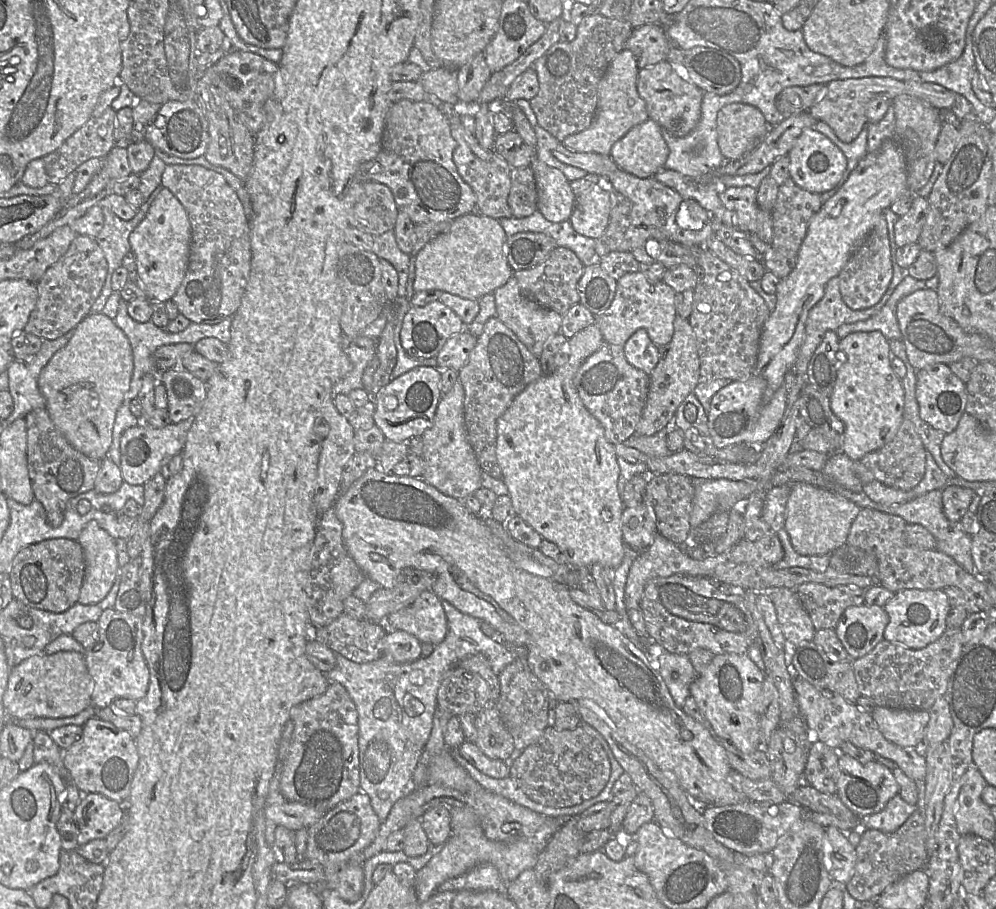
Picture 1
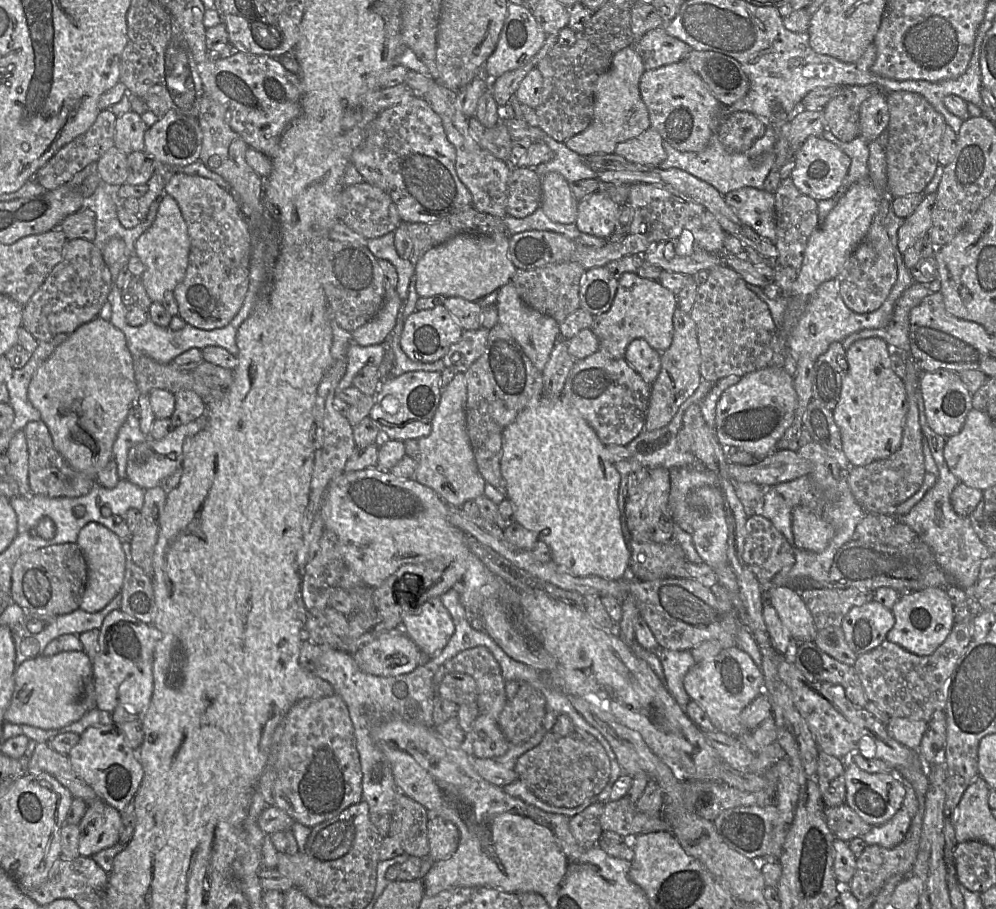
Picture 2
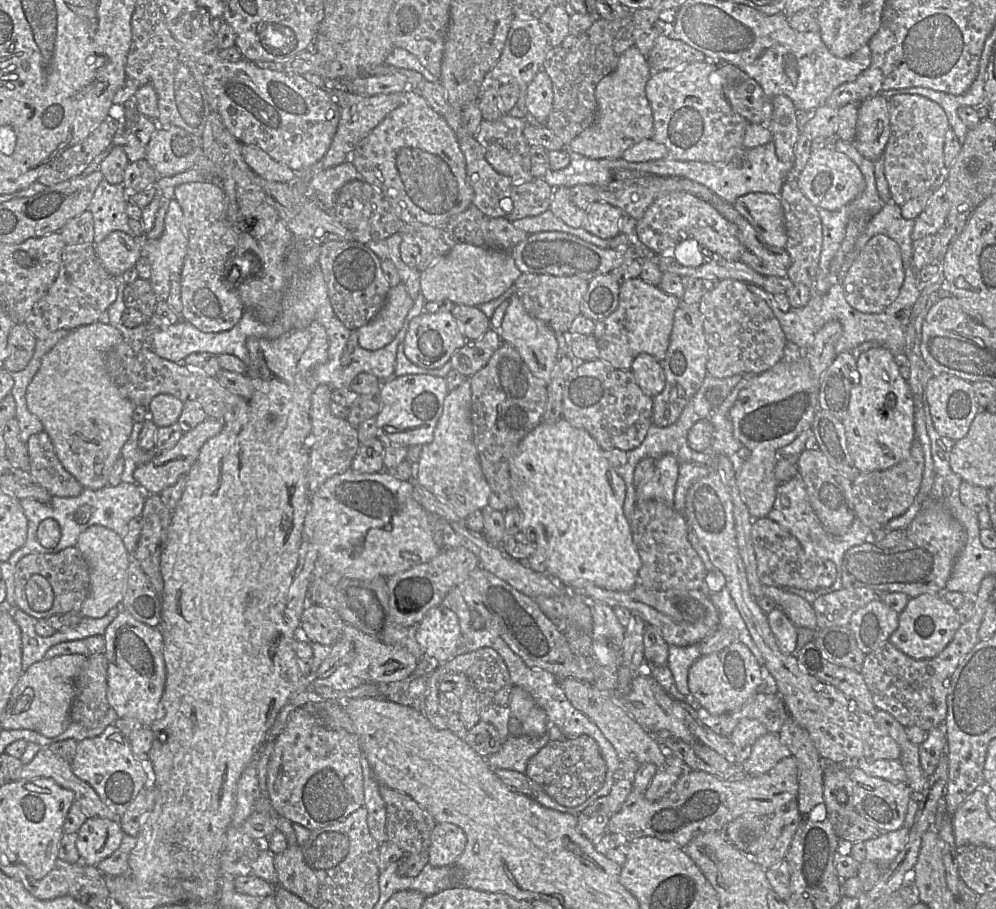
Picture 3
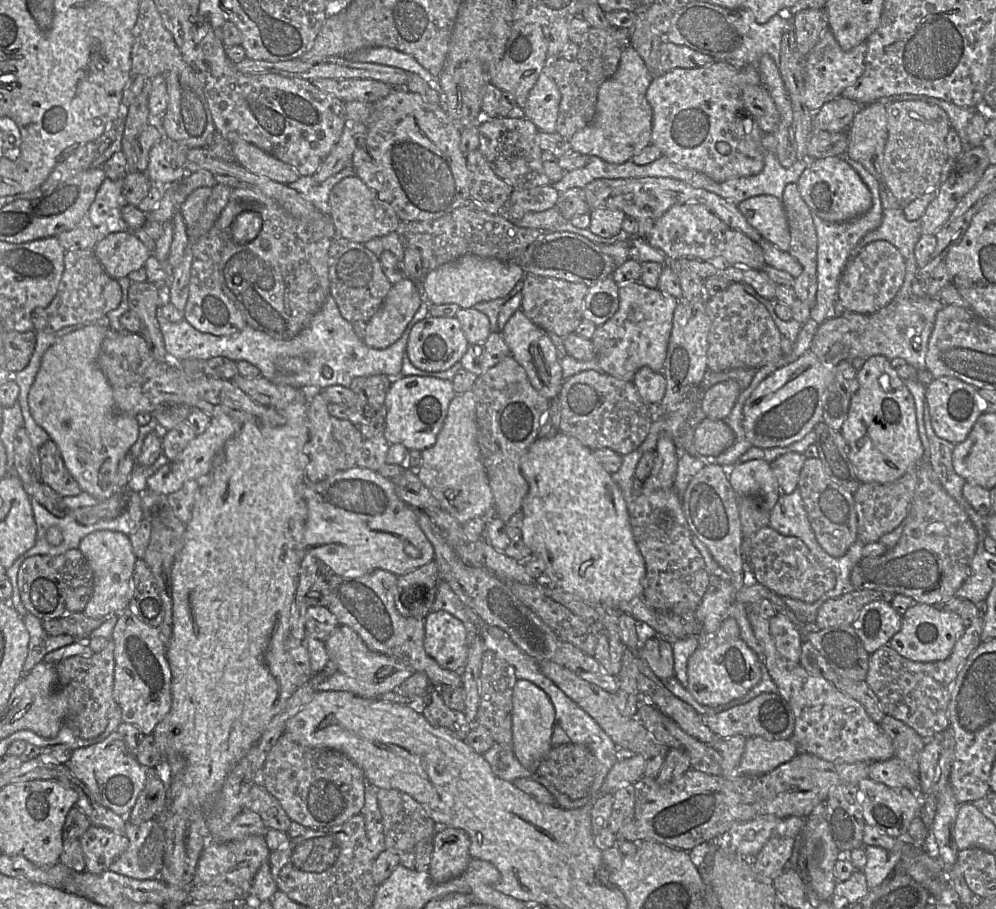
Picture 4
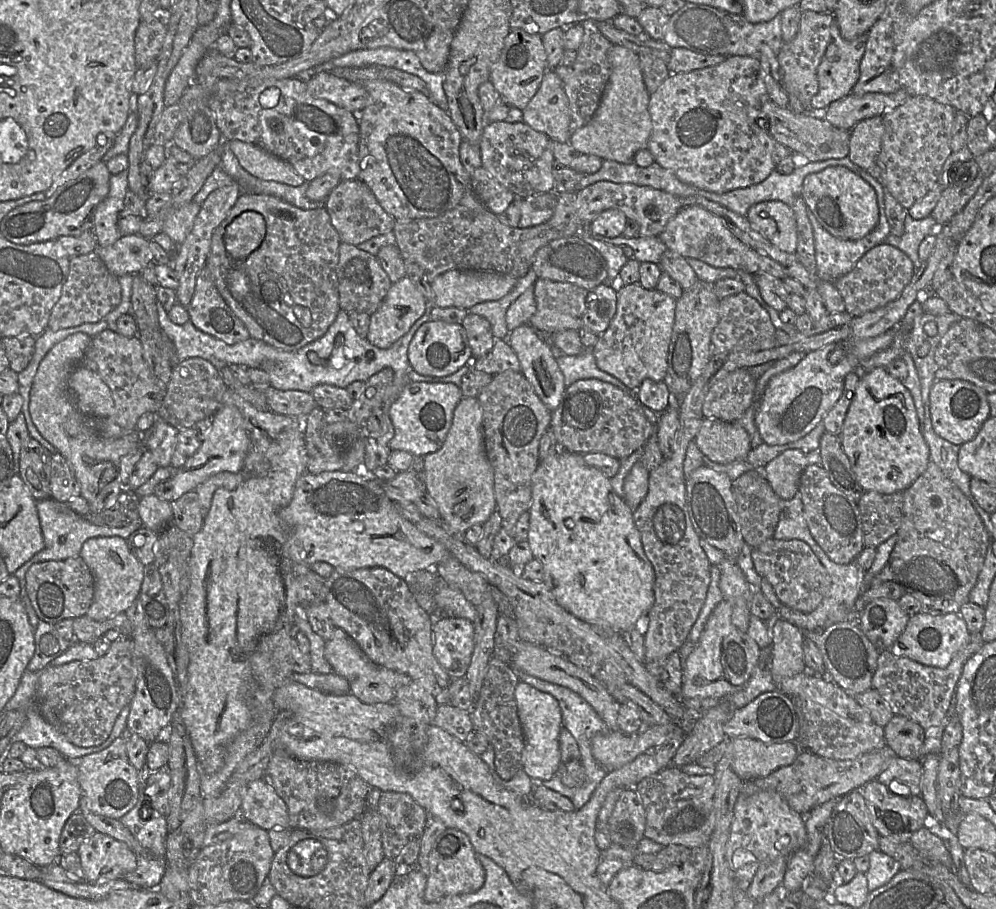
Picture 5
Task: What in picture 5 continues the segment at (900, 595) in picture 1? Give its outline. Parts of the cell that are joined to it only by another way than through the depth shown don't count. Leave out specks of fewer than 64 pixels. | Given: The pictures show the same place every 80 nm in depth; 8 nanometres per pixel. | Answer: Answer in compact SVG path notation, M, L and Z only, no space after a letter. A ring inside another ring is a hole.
M927 609L911 616L906 628L891 646L896 656L907 657L923 665L946 668L954 655L963 649L970 641L965 620L959 613L932 615Z

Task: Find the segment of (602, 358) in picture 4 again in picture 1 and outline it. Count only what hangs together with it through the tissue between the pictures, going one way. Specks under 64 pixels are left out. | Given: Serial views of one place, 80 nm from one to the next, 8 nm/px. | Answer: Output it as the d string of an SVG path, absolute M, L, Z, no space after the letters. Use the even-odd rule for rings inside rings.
M642 272L627 273L617 281L614 299L608 309L595 316L605 343L623 348L627 340L638 329L645 329L657 347L666 346L672 339L676 292L663 281L652 281Z

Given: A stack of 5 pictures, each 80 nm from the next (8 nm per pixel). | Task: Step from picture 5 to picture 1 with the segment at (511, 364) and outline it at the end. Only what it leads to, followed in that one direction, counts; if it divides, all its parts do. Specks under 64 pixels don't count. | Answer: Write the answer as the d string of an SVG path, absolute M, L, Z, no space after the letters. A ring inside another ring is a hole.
M467 330L450 337L436 356L437 368L461 370L467 363L478 337Z

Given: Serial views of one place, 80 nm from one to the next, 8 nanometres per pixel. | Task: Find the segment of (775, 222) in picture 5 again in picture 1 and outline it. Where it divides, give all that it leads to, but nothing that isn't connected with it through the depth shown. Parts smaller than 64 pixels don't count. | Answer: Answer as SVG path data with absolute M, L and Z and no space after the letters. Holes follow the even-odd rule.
M750 186L721 188L718 196L725 208L732 212L737 229L755 234L766 243L772 242L772 212L759 207L756 189Z

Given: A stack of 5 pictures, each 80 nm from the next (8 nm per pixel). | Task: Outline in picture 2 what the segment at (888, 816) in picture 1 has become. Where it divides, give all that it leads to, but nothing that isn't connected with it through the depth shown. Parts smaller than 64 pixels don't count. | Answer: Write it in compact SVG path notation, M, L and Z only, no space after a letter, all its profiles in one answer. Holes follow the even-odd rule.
M903 806L884 824L872 826L863 836L866 845L893 848L898 845L909 830L912 817Z

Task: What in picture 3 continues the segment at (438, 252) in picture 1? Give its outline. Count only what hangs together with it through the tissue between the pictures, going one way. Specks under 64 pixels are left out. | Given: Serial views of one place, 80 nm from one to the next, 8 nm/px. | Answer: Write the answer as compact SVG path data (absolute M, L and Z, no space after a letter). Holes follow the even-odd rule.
M459 243L421 272L421 291L427 301L450 300L455 304L477 306L504 294L521 273L511 252Z

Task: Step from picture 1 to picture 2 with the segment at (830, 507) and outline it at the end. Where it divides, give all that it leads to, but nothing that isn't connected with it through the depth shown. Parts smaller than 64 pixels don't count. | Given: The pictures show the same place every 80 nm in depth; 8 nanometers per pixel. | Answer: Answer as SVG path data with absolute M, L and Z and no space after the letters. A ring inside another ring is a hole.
M803 506L793 509L792 531L796 547L815 553L824 551L835 535L832 524Z

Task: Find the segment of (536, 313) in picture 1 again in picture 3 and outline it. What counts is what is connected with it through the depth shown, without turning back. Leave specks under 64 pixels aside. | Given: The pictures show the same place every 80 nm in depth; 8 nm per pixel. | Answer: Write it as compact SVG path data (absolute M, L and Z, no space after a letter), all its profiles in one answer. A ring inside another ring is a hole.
M516 293L509 298L509 302L501 328L494 330L500 334L503 342L517 349L531 372L547 383L558 360L556 332L546 322L531 316Z

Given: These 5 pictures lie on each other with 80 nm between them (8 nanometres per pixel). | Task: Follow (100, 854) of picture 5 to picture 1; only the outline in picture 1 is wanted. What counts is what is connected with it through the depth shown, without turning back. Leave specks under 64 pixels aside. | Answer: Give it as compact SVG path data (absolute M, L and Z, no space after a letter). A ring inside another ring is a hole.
M99 793L83 794L75 808L79 846L95 839L105 839L124 817L124 805Z

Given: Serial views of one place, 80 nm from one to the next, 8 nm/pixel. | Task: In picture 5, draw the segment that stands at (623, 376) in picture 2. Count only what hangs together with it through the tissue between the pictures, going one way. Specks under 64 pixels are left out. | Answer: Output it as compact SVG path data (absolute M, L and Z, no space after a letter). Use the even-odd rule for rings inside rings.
M597 378L581 379L566 387L559 406L552 411L550 429L561 449L579 454L600 452L618 459L629 456L655 435L636 398Z

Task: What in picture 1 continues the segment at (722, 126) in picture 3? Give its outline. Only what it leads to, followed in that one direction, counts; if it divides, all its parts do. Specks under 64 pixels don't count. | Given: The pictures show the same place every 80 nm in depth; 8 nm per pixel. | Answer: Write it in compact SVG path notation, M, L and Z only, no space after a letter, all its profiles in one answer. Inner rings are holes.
M667 60L639 69L637 91L645 101L647 113L661 128L674 137L688 135L701 118L701 103L704 91L689 81L679 68Z

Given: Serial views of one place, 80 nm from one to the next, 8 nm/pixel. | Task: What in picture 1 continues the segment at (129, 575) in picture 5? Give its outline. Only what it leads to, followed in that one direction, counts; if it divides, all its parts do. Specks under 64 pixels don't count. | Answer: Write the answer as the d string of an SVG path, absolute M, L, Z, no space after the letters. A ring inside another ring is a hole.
M91 520L77 541L85 557L85 577L78 601L97 604L109 593L119 571L115 539Z

